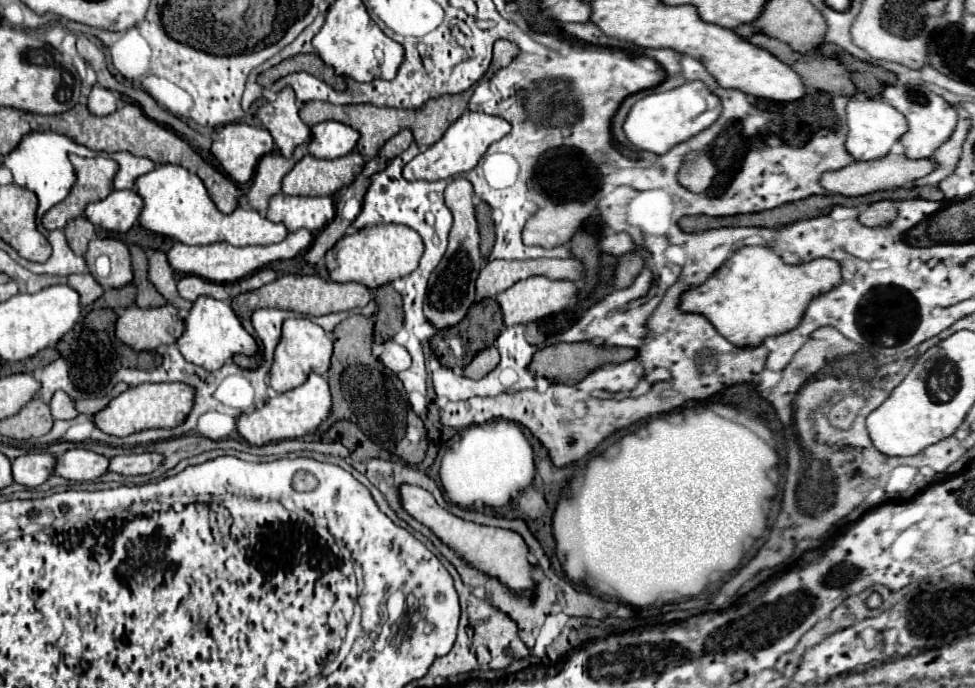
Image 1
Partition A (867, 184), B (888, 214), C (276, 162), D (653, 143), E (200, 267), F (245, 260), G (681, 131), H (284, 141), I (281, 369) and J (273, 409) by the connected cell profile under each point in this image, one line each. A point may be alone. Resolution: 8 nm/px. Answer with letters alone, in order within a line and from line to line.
A
B
C
D G
E F
H
I
J

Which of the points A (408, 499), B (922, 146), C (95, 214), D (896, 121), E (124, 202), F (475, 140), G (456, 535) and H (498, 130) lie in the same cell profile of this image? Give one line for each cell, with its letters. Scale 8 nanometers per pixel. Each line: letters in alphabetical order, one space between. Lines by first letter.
A G
B
C E
D
F H

